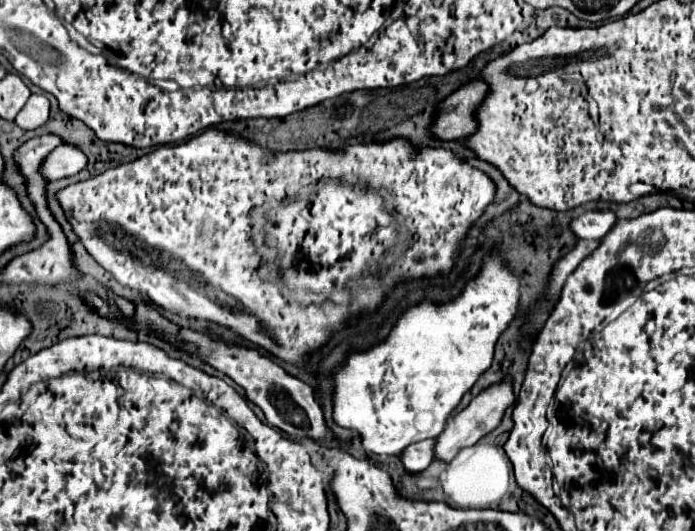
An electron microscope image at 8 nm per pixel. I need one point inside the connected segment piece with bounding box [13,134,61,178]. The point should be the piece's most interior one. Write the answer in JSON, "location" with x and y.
{"location":[27,157]}

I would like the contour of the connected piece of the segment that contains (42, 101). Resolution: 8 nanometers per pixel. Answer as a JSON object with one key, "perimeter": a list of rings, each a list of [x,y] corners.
{"perimeter":[[[31,94],[23,110],[17,114],[15,123],[23,130],[35,130],[49,118],[49,100],[42,94]]]}

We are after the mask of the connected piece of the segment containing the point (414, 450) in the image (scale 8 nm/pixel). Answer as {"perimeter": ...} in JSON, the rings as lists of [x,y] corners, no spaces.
{"perimeter":[[[427,440],[427,442],[415,442],[411,446],[407,446],[401,454],[399,454],[399,460],[403,464],[403,468],[409,472],[409,474],[419,474],[423,472],[431,462],[431,442],[433,440]]]}

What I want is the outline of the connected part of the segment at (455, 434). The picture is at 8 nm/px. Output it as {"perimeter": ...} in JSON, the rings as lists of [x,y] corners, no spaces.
{"perimeter":[[[499,382],[495,386],[489,386],[487,390],[483,390],[477,398],[471,400],[471,404],[461,410],[459,414],[455,414],[453,418],[447,420],[447,426],[443,430],[443,434],[439,434],[439,438],[435,438],[435,460],[441,460],[441,462],[451,462],[451,458],[455,458],[455,454],[461,450],[461,448],[467,448],[467,446],[473,446],[479,438],[483,438],[485,434],[489,434],[495,426],[499,426],[501,418],[503,418],[503,412],[515,402],[515,396],[513,396],[513,390],[511,390],[511,382]]]}

